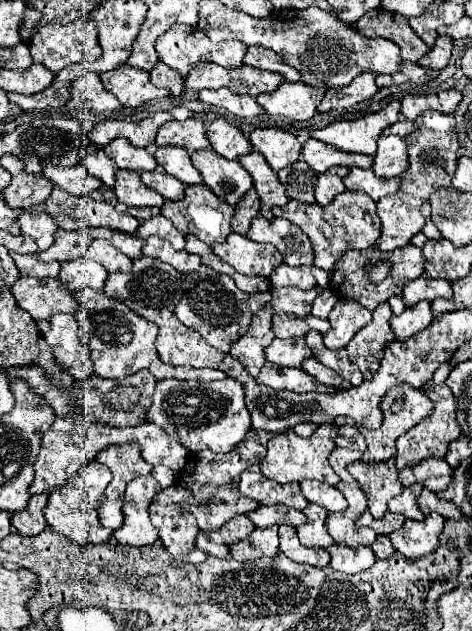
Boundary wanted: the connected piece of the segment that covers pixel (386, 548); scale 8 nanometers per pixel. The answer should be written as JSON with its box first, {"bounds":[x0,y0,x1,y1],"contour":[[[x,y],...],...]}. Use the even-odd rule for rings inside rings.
{"bounds":[370,536,396,558],"contour":[[[378,536],[376,538],[376,542],[370,546],[372,548],[372,552],[378,556],[378,558],[390,558],[396,550],[394,550],[394,546],[392,546],[392,542],[390,542],[390,538],[388,536]]]}

